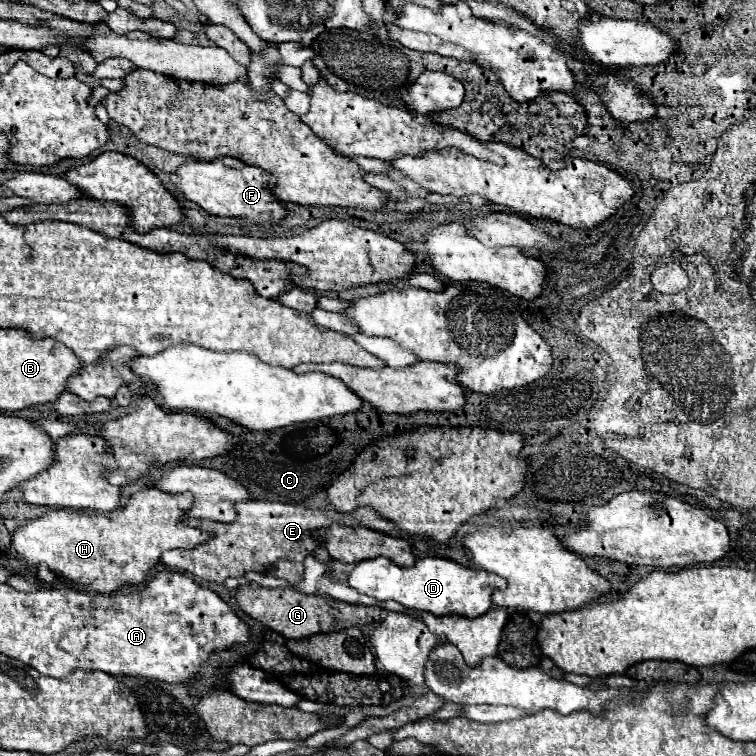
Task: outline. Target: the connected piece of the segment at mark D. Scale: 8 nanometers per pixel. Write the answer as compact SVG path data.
M438 556L420 558L410 568L400 568L388 558L372 558L354 566L352 576L348 578L348 586L376 600L396 600L406 608L432 612L434 616L460 614L466 618L476 618L492 604L488 602L492 592L506 588L506 580L486 570L472 570Z

